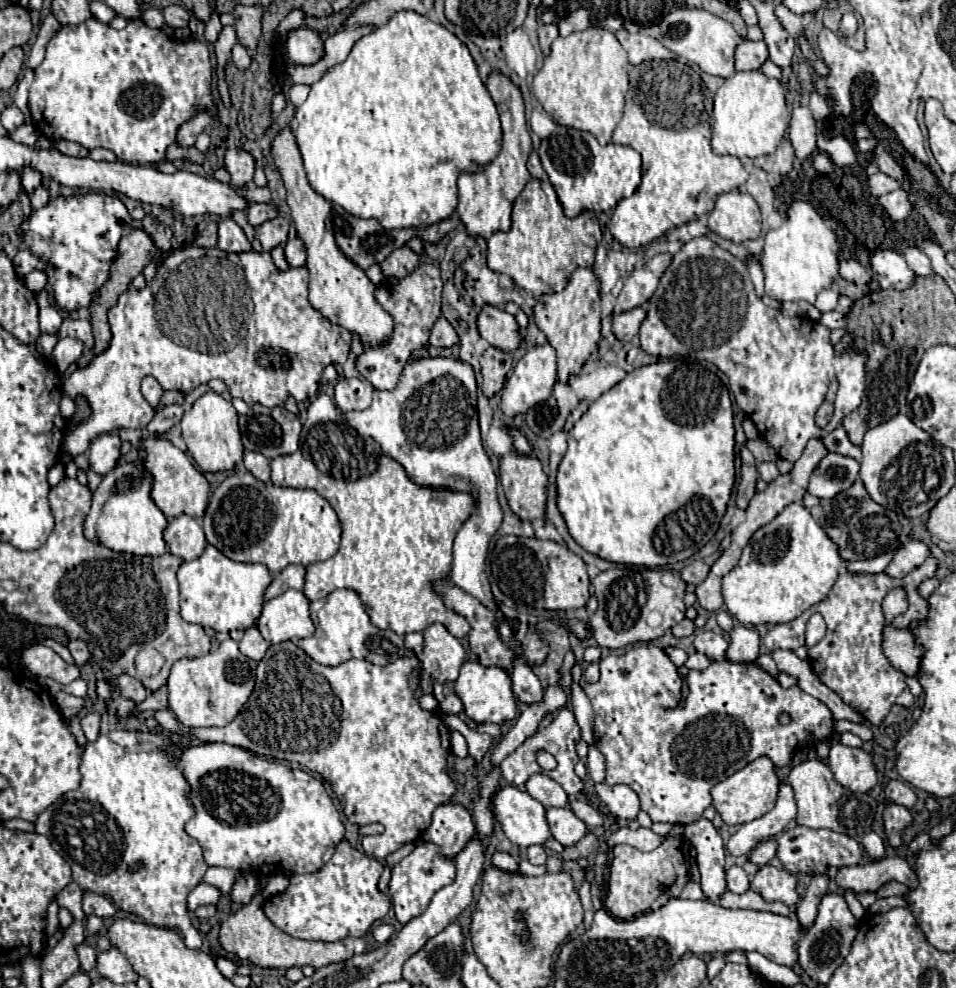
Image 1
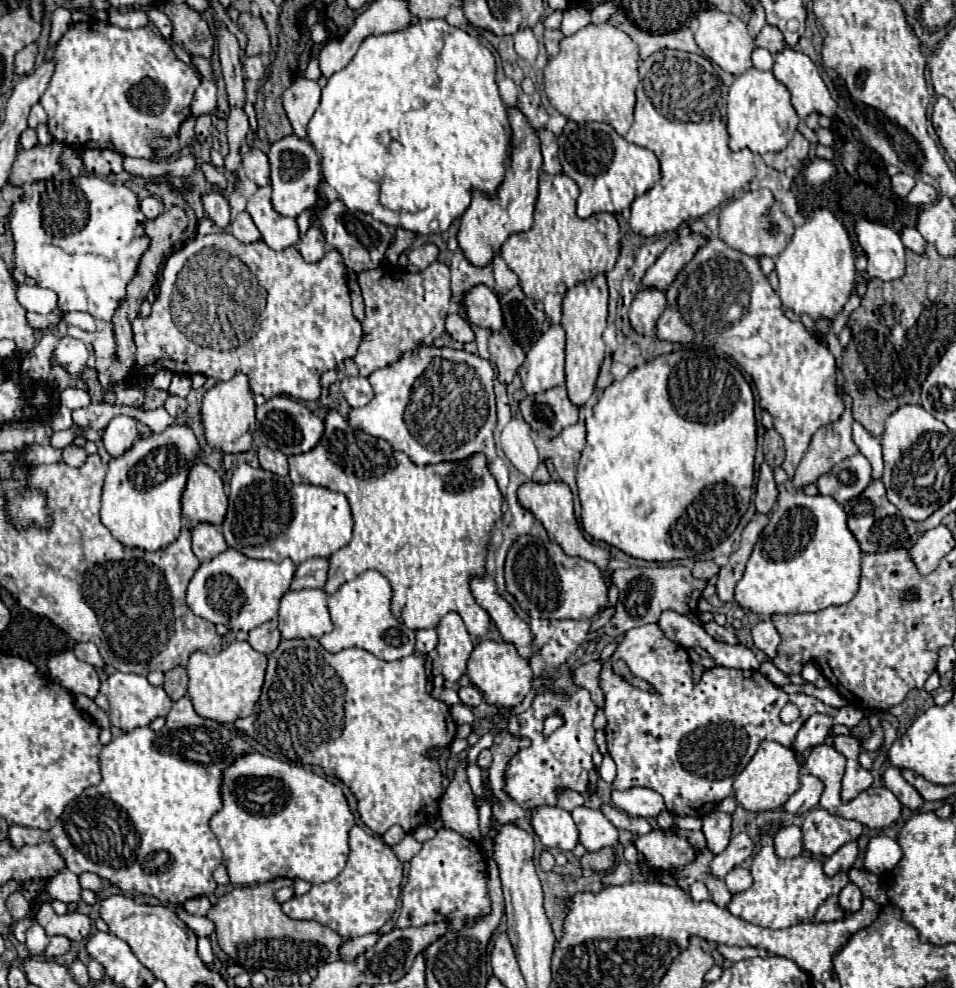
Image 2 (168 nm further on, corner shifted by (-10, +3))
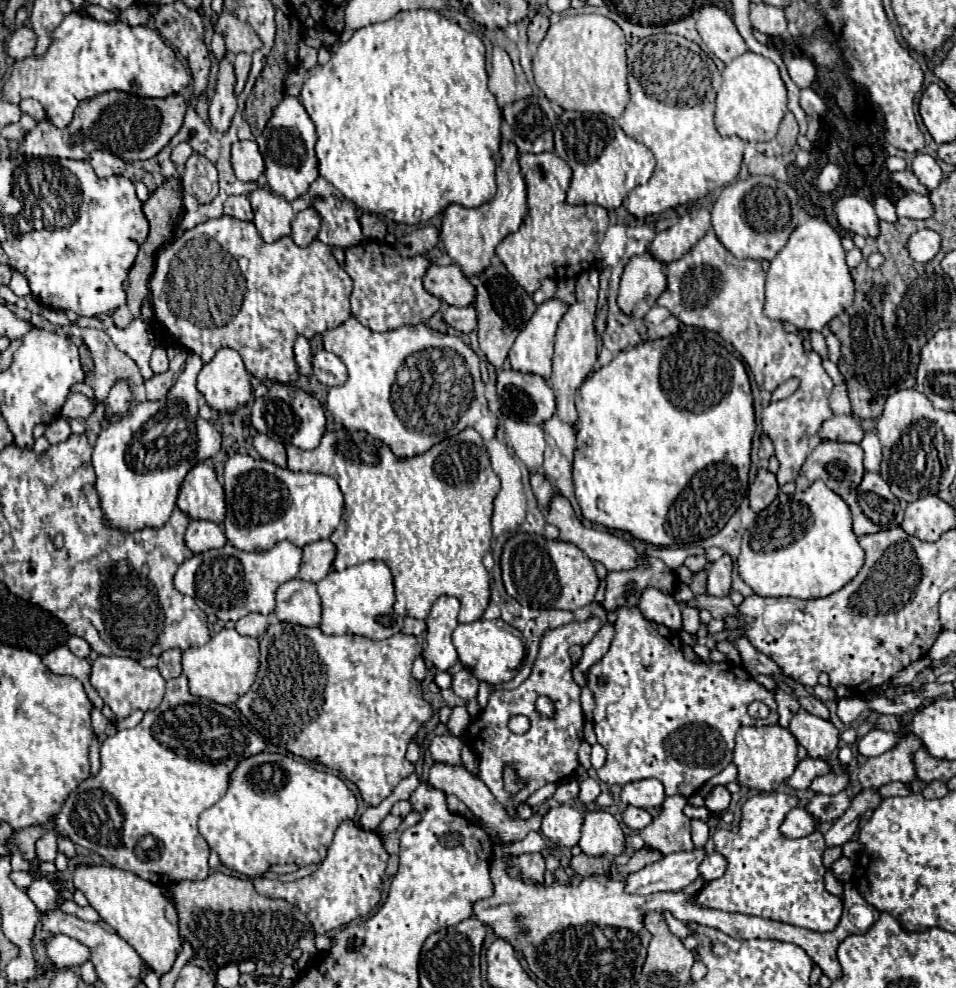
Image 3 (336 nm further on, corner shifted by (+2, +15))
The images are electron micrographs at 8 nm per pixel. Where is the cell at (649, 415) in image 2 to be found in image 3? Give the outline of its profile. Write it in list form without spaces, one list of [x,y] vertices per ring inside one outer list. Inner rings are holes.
[[[680,331],[656,341],[646,341],[630,351],[620,351],[608,365],[594,371],[576,393],[576,409],[578,409],[578,425],[576,425],[576,453],[574,453],[574,489],[576,499],[580,503],[582,515],[588,521],[600,523],[610,529],[628,531],[632,537],[642,539],[652,545],[690,545],[704,541],[716,535],[728,519],[740,507],[746,491],[748,491],[748,473],[750,473],[750,449],[752,437],[756,431],[754,417],[754,399],[750,389],[750,379],[744,363],[722,347],[712,337],[704,337],[702,331]]]

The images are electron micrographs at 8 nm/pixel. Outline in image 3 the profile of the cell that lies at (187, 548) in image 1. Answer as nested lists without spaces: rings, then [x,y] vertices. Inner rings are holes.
[[[190,521],[186,529],[186,545],[192,553],[204,553],[210,549],[224,547],[226,535],[224,529],[212,521]]]

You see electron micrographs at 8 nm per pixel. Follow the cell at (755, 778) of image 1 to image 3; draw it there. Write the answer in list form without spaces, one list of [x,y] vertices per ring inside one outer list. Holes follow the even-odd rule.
[[[766,725],[766,727],[742,727],[736,735],[736,749],[734,749],[734,763],[738,767],[738,783],[742,787],[758,789],[758,791],[774,791],[780,783],[784,783],[798,765],[798,741],[796,737],[780,727],[780,725]],[[744,737],[758,737],[762,743],[758,747],[750,747]]]

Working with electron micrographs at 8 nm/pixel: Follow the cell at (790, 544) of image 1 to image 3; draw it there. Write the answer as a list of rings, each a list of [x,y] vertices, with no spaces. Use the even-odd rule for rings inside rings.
[[[816,481],[806,491],[796,491],[792,497],[780,493],[776,501],[762,513],[758,513],[756,527],[744,533],[742,553],[738,557],[740,577],[760,597],[794,597],[794,599],[818,599],[828,597],[852,581],[858,569],[864,565],[864,549],[860,547],[852,531],[852,513],[848,503],[830,491],[824,481]]]

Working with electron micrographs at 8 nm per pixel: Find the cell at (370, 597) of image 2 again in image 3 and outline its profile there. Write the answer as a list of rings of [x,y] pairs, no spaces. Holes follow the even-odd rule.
[[[366,561],[342,571],[330,571],[318,583],[318,595],[322,599],[322,623],[324,633],[354,633],[370,639],[392,637],[402,629],[402,617],[394,611],[394,581],[384,561]]]

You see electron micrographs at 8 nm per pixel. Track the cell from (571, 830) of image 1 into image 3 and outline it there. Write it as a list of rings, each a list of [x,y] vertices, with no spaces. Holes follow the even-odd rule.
[[[586,811],[578,845],[586,855],[592,857],[618,857],[626,847],[626,839],[622,827],[608,811]]]

